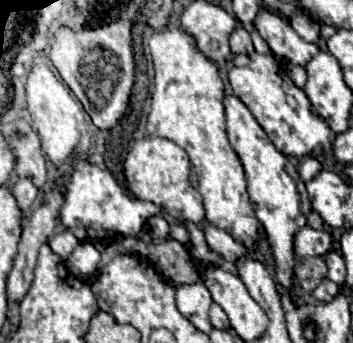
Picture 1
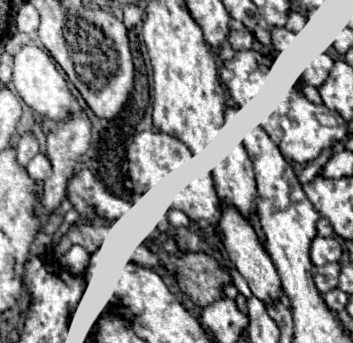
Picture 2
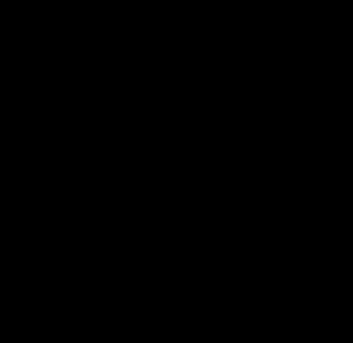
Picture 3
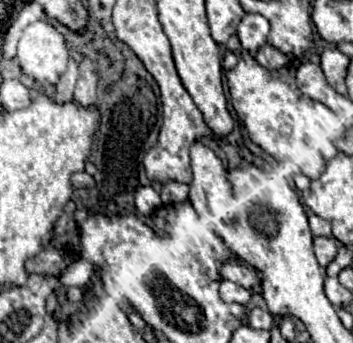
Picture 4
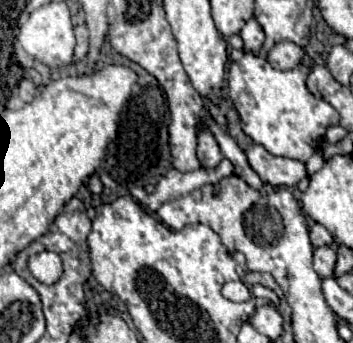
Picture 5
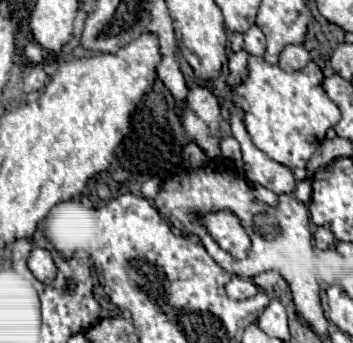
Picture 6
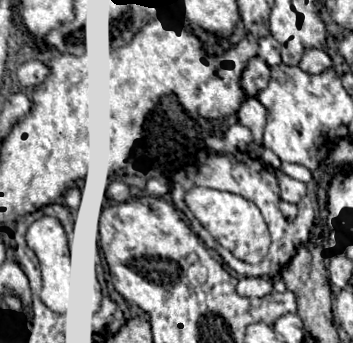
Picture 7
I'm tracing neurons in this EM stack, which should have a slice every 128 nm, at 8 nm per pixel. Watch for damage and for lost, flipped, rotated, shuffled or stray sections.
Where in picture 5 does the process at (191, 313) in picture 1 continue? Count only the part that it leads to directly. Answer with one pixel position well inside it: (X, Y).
(237, 292)

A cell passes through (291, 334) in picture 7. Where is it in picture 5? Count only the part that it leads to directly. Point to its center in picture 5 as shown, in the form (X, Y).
(267, 320)

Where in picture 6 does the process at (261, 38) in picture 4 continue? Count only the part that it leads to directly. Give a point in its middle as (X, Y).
(255, 41)

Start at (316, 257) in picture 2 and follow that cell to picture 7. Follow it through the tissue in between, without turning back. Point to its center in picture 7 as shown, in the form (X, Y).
(340, 270)

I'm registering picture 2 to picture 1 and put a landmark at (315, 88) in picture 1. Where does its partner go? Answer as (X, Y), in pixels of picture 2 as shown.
(324, 95)

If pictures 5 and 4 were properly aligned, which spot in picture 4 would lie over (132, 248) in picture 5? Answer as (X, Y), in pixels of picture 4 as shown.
(129, 251)

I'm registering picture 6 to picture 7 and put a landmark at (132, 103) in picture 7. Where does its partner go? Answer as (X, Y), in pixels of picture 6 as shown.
(122, 102)

